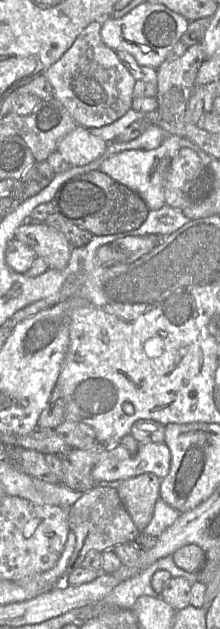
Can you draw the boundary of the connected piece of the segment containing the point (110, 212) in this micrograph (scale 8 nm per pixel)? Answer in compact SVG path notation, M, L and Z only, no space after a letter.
M99 169L77 175L63 183L51 203L53 211L64 220L97 236L137 229L149 213L146 203L136 192L100 172Z

